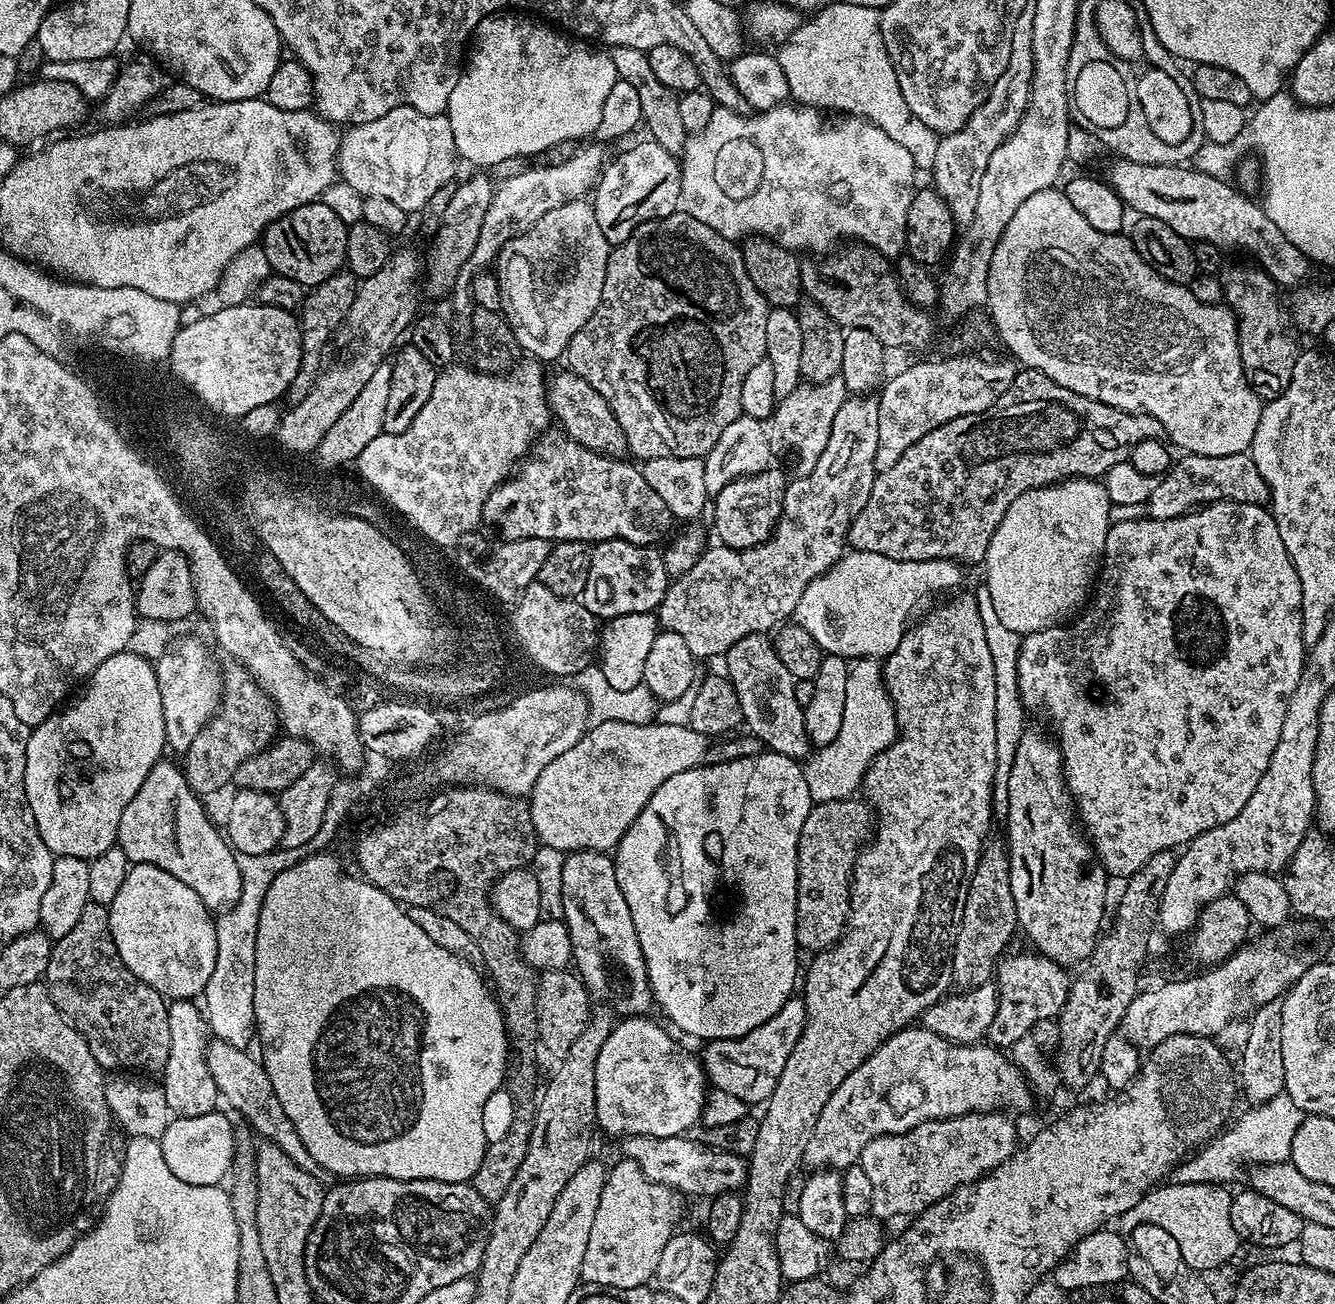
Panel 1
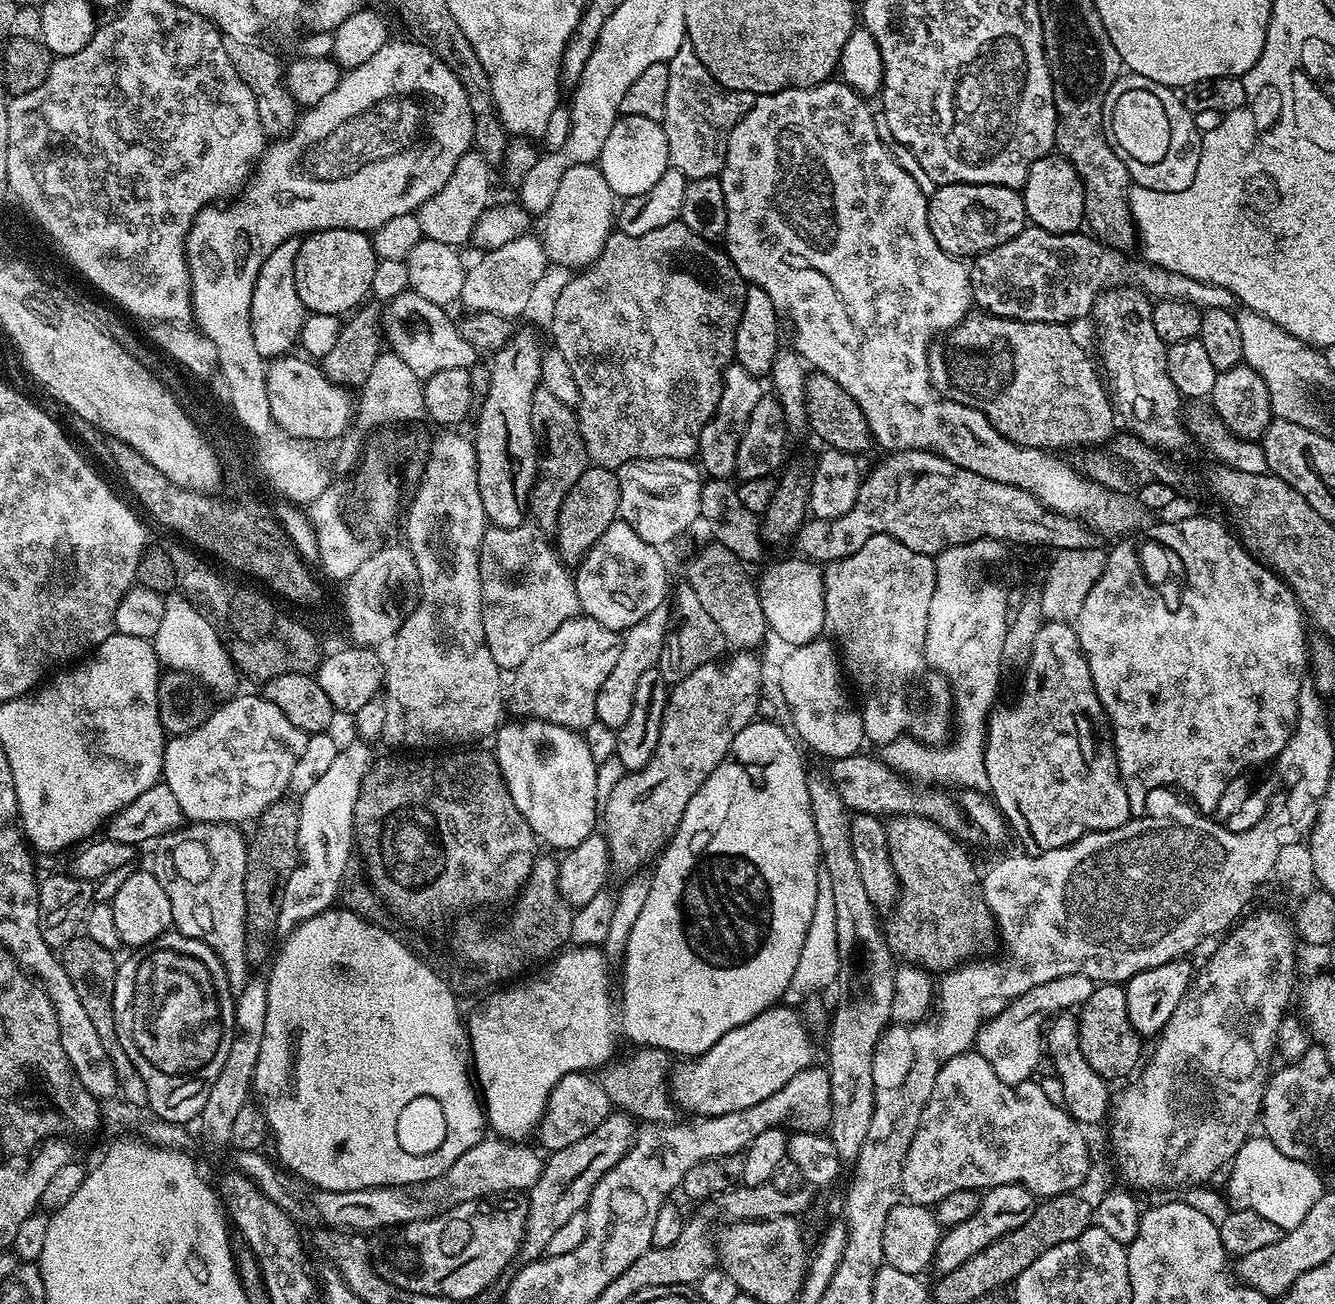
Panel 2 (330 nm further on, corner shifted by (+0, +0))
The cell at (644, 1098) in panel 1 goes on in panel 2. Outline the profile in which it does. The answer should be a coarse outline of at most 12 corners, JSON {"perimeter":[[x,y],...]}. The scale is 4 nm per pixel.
{"perimeter":[[785,1006],[722,1034],[670,1072],[696,1118],[758,1106],[813,1067]]}

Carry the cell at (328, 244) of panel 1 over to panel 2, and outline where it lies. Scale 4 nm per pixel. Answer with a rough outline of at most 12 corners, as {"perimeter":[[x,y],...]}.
{"perimeter":[[365,233],[305,235],[294,286],[309,313],[343,317],[369,299]]}

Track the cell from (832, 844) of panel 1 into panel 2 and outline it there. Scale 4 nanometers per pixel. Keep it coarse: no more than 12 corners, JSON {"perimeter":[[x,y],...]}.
{"perimeter":[[921,816],[886,827],[893,957],[943,974],[998,929],[969,849]]}

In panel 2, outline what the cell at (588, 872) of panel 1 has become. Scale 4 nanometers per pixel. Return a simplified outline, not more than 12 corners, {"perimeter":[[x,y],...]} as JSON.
{"perimeter":[[501,723],[494,755],[541,841],[567,850],[598,824],[579,731]]}

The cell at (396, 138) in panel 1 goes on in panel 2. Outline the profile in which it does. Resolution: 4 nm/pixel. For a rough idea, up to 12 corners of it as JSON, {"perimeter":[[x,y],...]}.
{"perimeter":[[467,152],[415,213],[421,237],[467,245],[490,207],[491,174]]}

